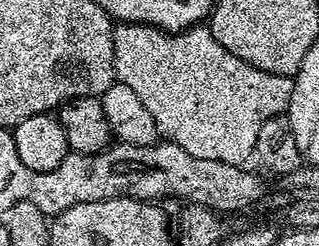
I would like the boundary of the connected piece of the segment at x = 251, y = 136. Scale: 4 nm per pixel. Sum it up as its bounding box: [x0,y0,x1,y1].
[114,23,294,167]

